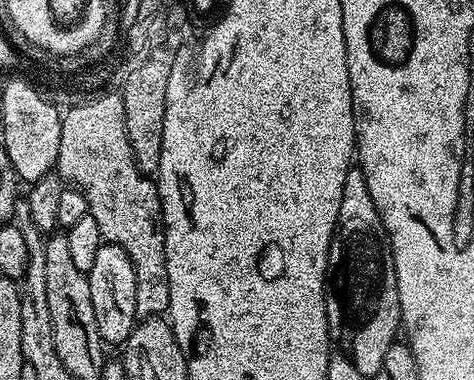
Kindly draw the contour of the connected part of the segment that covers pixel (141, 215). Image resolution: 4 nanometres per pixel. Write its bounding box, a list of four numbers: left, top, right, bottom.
[57,91,169,318]

